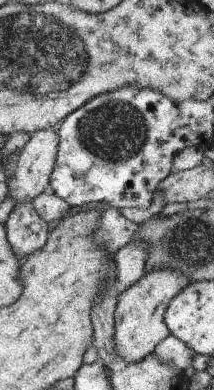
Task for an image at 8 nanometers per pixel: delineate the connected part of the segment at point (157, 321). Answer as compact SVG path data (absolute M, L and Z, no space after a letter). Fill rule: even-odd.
M157 269L157 271L145 272L135 285L120 290L114 313L113 343L115 343L115 351L127 363L141 361L145 356L151 354L163 339L169 337L170 331L165 323L164 313L171 299L190 283L191 279L179 271Z

